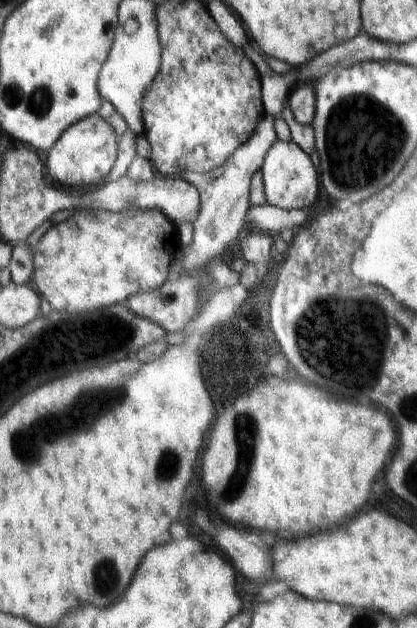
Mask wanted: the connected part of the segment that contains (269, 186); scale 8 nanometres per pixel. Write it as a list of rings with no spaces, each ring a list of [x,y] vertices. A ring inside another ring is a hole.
[[[275,141],[268,149],[264,163],[260,169],[264,184],[264,195],[268,205],[290,210],[307,209],[311,211],[311,204],[319,192],[318,174],[311,162],[311,157],[303,152],[293,141]]]

